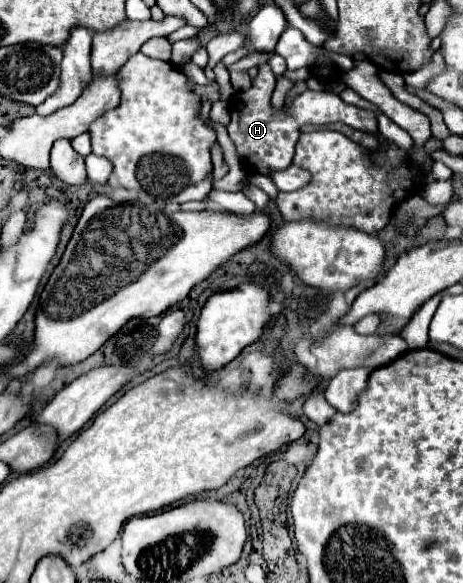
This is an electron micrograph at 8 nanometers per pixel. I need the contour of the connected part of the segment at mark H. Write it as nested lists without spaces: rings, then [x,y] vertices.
[[[264,63],[258,67],[258,75],[252,81],[252,87],[246,91],[238,91],[236,95],[230,97],[230,115],[232,121],[228,125],[228,135],[236,145],[236,151],[240,159],[244,159],[246,167],[250,163],[254,173],[268,173],[270,169],[286,169],[292,163],[294,155],[294,145],[300,135],[300,125],[310,123],[310,125],[326,125],[326,123],[346,123],[354,129],[376,133],[376,115],[366,109],[358,109],[354,105],[346,105],[336,93],[332,91],[312,91],[306,89],[302,95],[298,95],[288,109],[274,111],[270,107],[270,97],[276,85],[276,77],[270,71],[270,67]]]

